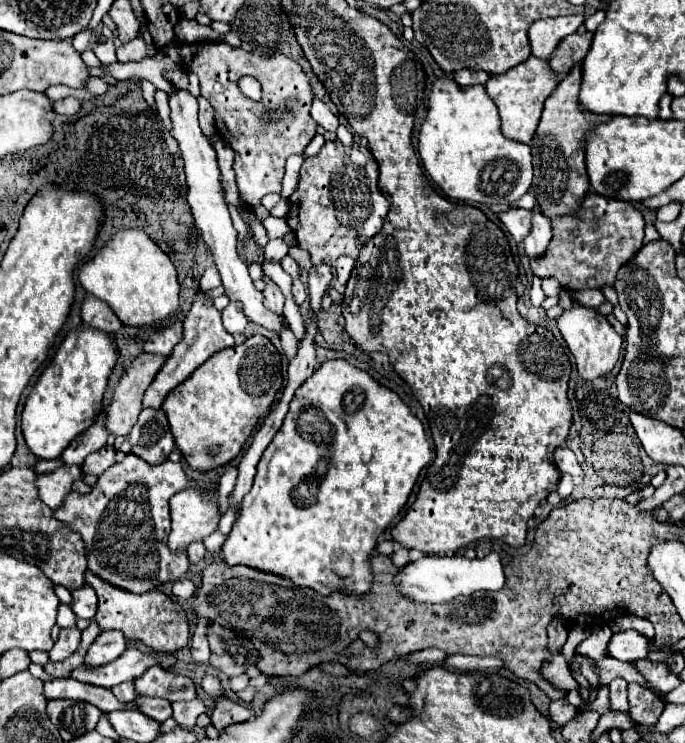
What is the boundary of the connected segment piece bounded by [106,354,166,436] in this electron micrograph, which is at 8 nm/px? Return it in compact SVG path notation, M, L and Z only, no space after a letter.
M140 354L126 374L120 378L118 388L114 390L112 404L106 412L106 430L108 434L128 436L136 418L142 410L142 394L148 384L154 380L166 358L154 354Z

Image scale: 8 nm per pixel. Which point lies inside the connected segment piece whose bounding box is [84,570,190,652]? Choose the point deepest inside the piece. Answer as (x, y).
(161, 623)

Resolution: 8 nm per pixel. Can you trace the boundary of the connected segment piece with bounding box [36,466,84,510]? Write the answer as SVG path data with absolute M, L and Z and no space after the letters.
M60 466L52 474L42 474L36 480L40 498L50 506L50 508L60 508L64 498L72 492L72 484L76 480L82 480L84 472L80 466Z

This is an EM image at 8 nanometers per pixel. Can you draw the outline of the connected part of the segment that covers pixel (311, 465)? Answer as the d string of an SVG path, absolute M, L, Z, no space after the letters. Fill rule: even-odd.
M326 360L296 390L282 428L264 450L254 486L246 494L240 516L222 546L224 562L280 574L296 586L314 588L322 596L330 592L364 594L372 582L368 556L374 554L376 538L402 510L420 470L430 460L432 450L424 426L396 392L378 384L366 370L352 366L348 360ZM336 554L352 558L352 574L348 578L340 578L334 572L332 562Z

